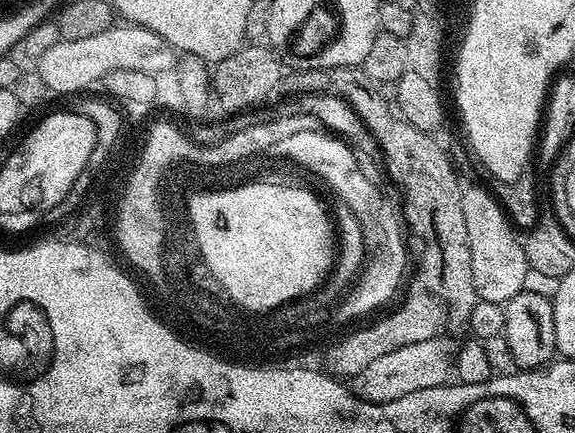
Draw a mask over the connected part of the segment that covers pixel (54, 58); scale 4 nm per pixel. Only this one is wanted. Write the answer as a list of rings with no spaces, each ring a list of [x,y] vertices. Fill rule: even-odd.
[[[116,23],[96,35],[85,36],[84,39],[58,40],[35,62],[34,69],[50,91],[58,95],[74,93],[96,81],[101,82],[114,70],[136,70],[161,75],[169,70],[171,72],[175,65],[175,50],[162,36],[141,25]]]

